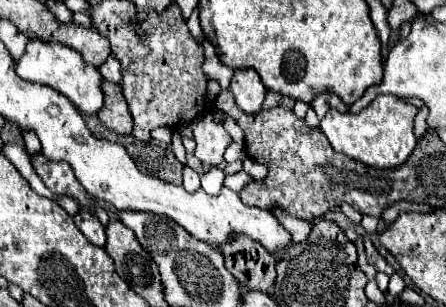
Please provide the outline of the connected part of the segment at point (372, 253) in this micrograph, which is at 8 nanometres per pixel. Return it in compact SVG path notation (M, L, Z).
M364 235L362 241L364 241L364 249L366 249L366 259L368 259L368 263L370 263L376 271L382 271L382 273L386 273L386 275L392 275L394 269L392 269L392 267L384 261L384 257L376 251L376 247L374 247L372 241L370 241L370 237Z

